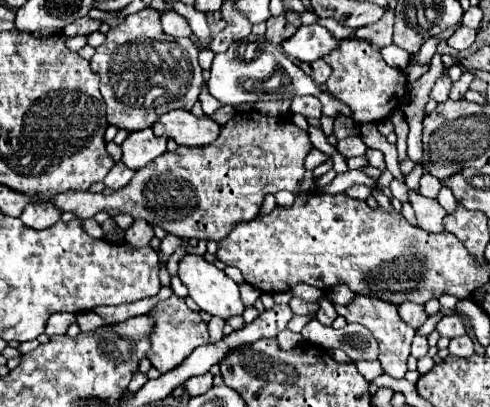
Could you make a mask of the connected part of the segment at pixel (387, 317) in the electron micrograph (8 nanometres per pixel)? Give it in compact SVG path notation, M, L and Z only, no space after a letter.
M356 296L348 306L334 306L336 312L340 316L346 318L346 322L358 322L358 324L364 324L368 326L368 330L372 330L374 338L378 340L380 344L380 364L382 364L382 370L384 374L388 374L390 378L404 378L404 374L408 372L408 366L406 366L406 358L410 354L410 344L412 344L412 338L416 334L414 328L410 328L408 324L404 324L398 316L398 310L396 306L388 304L388 302L380 302L376 298L368 298L368 296Z

